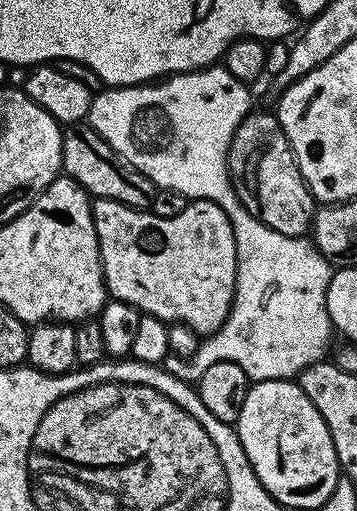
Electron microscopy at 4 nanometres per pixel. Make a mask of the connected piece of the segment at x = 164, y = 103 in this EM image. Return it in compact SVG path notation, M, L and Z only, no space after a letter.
M212 66L202 69L198 72L181 72L172 74L162 82L148 82L145 84L137 84L129 88L112 88L104 87L104 92L96 91L91 97L91 109L87 115L86 123L90 124L92 130L97 134L101 134L101 138L105 138L105 142L109 142L109 146L113 146L113 150L117 150L117 154L121 154L121 158L125 158L137 170L141 170L141 174L148 176L155 183L156 189L177 190L181 194L185 194L191 200L208 200L217 206L221 206L221 210L231 220L233 226L233 238L235 239L235 249L237 250L237 278L235 279L235 297L231 303L231 312L227 315L227 320L221 327L212 332L200 343L199 349L195 351L189 359L182 356L171 354L165 360L166 371L171 375L179 377L180 380L188 382L198 382L201 374L205 374L205 370L209 370L209 366L213 366L213 362L237 362L237 366L241 366L241 370L245 370L245 374L253 381L261 380L289 380L298 377L299 373L304 372L310 364L318 364L324 359L323 356L332 347L331 336L333 337L333 329L331 319L329 318L329 310L327 309L327 287L331 281L332 265L318 251L314 243L310 239L300 238L297 236L286 236L285 234L277 234L277 230L273 230L269 226L265 226L257 218L253 218L253 214L249 214L249 210L245 210L245 206L237 198L237 194L231 185L231 176L227 172L227 155L231 149L233 142L233 134L237 130L237 126L252 111L251 92L246 83L237 78L233 78L233 74L229 74L226 66Z

